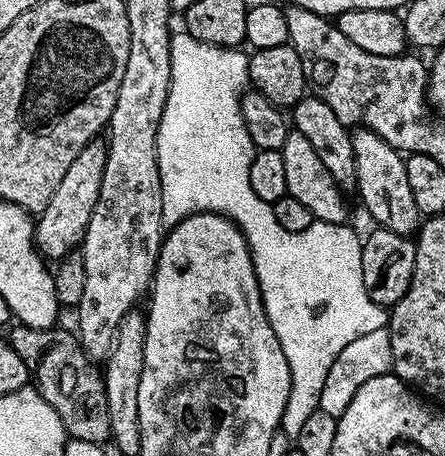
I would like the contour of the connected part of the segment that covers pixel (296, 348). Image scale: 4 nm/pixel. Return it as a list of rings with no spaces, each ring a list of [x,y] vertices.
[[[178,32],[178,36],[176,33],[169,41],[171,84],[157,131],[157,165],[163,186],[161,217],[166,226],[172,226],[200,212],[217,212],[236,224],[245,235],[265,316],[271,322],[271,330],[275,330],[275,338],[279,338],[291,374],[291,390],[285,412],[281,415],[280,429],[296,438],[312,412],[319,409],[332,417],[341,417],[355,391],[371,378],[390,371],[392,360],[390,334],[386,328],[387,312],[371,302],[371,294],[367,294],[367,286],[363,286],[363,240],[349,229],[348,223],[328,224],[314,220],[307,230],[283,230],[283,226],[275,222],[273,205],[263,202],[263,198],[258,198],[255,190],[251,190],[249,171],[255,149],[241,113],[241,97],[249,84],[249,56],[241,48],[211,46],[199,42],[190,32]]]

